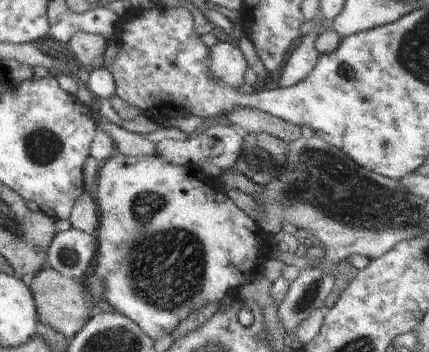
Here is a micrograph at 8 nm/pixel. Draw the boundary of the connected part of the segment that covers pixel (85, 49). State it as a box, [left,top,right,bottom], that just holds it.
[68,32,108,72]

